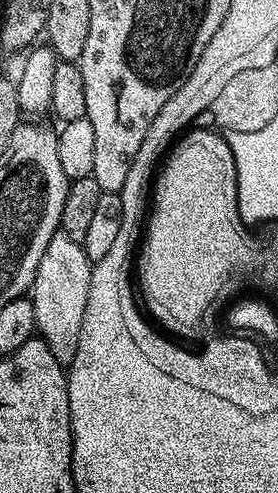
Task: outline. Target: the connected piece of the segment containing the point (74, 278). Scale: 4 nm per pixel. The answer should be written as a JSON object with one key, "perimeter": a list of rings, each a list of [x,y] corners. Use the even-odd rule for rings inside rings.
{"perimeter":[[[59,232],[48,242],[48,247],[40,258],[36,278],[31,284],[30,299],[36,313],[37,333],[52,350],[53,356],[64,366],[68,366],[74,360],[76,347],[79,346],[91,267],[83,245]]]}

